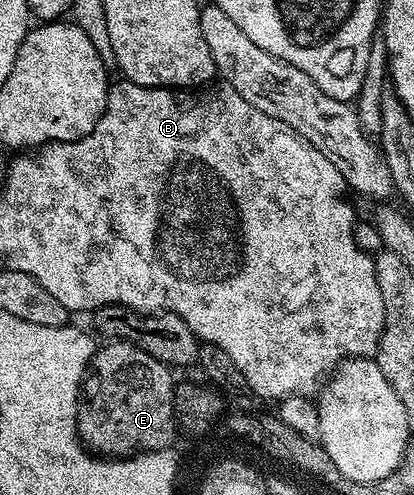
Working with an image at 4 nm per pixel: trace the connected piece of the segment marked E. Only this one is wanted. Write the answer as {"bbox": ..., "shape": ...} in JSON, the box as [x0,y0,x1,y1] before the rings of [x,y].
{"bbox":[76,341,174,457],"shape":[[[108,341],[92,356],[85,374],[82,394],[76,409],[76,431],[89,451],[100,457],[131,457],[141,454],[141,447],[156,447],[171,438],[171,411],[169,410],[169,378],[174,374],[158,357],[150,357],[132,343]]]}

